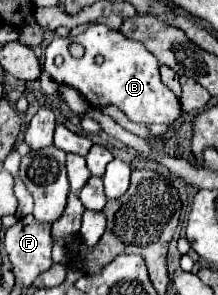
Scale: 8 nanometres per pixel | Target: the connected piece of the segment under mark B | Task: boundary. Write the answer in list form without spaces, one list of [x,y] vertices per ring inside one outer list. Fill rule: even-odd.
[[[92,24],[86,32],[78,34],[74,42],[84,46],[84,56],[74,58],[66,46],[70,44],[68,38],[56,38],[48,44],[44,52],[44,70],[58,82],[68,84],[78,90],[90,106],[118,106],[132,122],[144,124],[172,124],[180,114],[180,104],[172,90],[168,90],[158,72],[158,60],[136,40],[124,38],[120,32],[106,28],[104,24]],[[102,54],[102,62],[98,64],[96,58]]]

